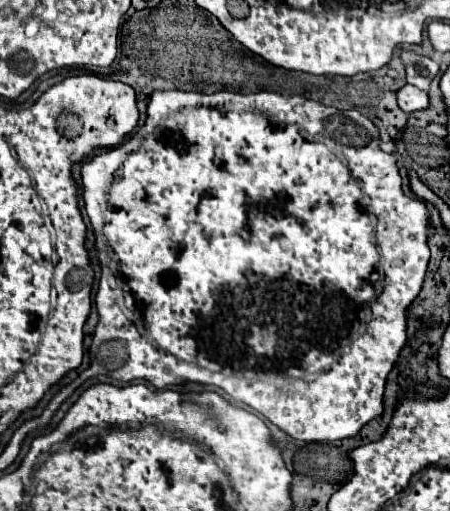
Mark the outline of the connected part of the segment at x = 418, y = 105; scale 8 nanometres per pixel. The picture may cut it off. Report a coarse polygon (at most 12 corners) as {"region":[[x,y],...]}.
{"region":[[406,84],[398,90],[398,106],[408,114],[426,110],[428,94]]}

